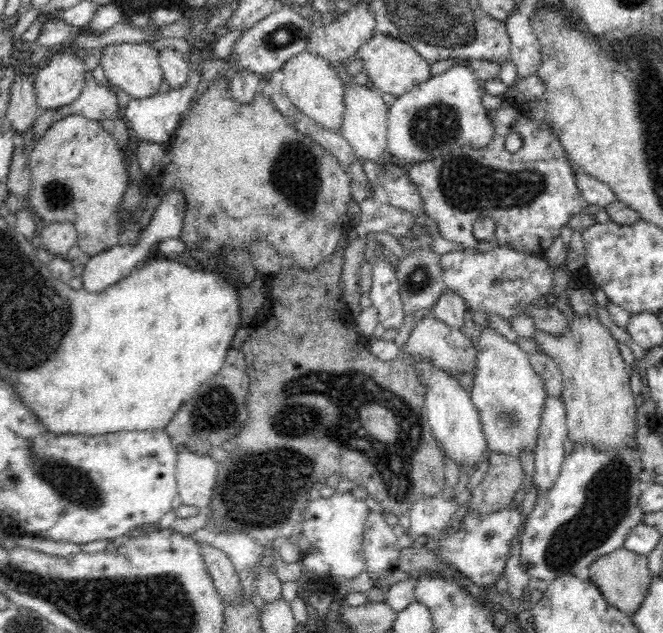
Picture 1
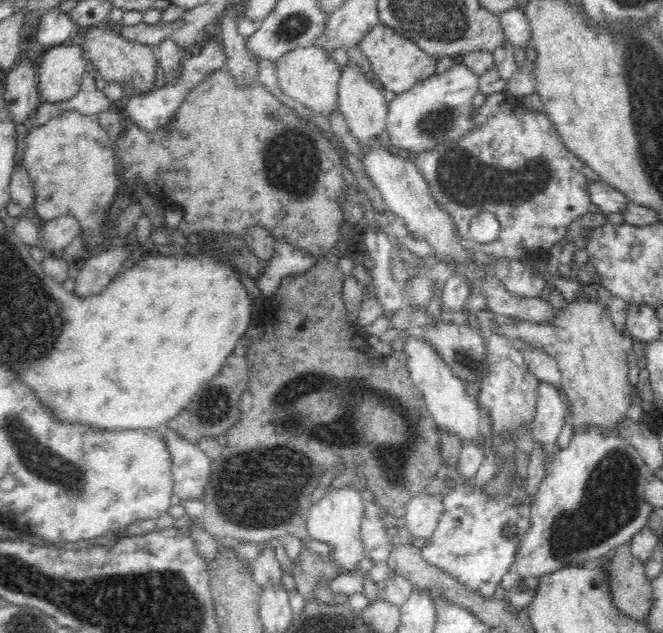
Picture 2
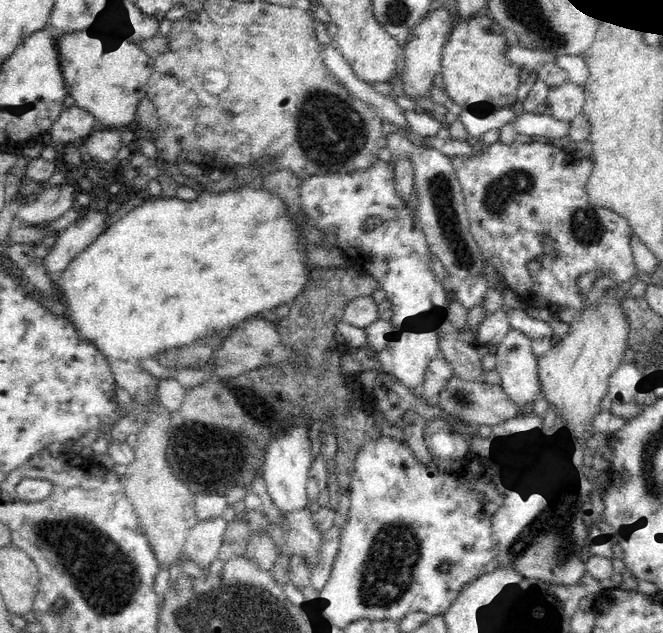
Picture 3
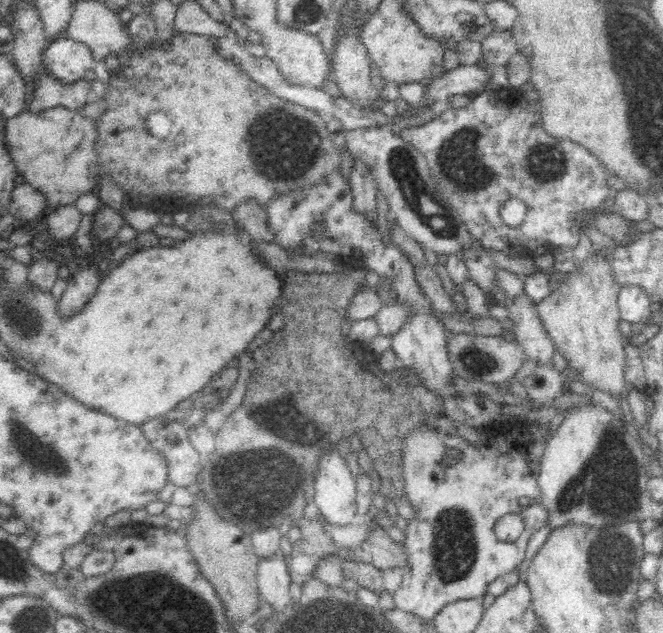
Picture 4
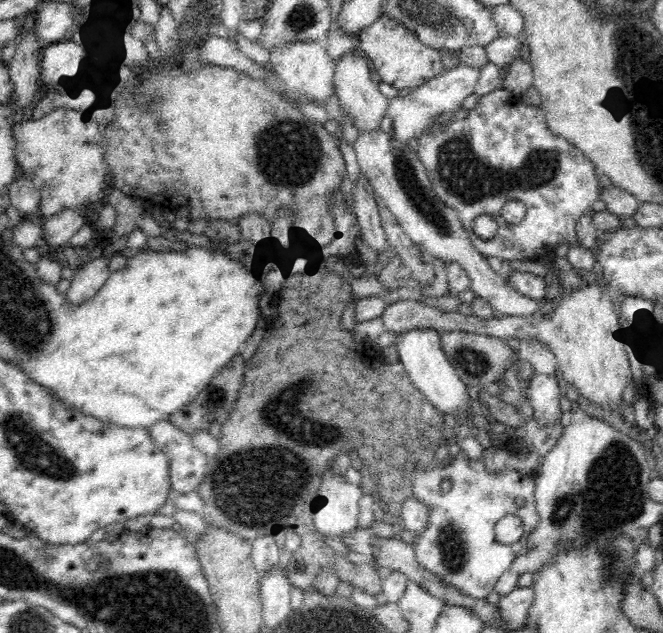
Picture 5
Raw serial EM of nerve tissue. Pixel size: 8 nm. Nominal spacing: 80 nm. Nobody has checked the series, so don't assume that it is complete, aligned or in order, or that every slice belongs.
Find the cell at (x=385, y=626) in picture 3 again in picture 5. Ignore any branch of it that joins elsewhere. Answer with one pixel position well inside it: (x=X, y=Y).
(x=457, y=628)

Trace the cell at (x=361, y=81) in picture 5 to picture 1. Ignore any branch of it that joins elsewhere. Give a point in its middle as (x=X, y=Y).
(x=365, y=126)

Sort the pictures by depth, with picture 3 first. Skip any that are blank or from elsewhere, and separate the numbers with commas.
3, 4, 5, 2, 1

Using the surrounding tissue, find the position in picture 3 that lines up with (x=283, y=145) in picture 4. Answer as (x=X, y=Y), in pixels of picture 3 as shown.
(x=332, y=138)

